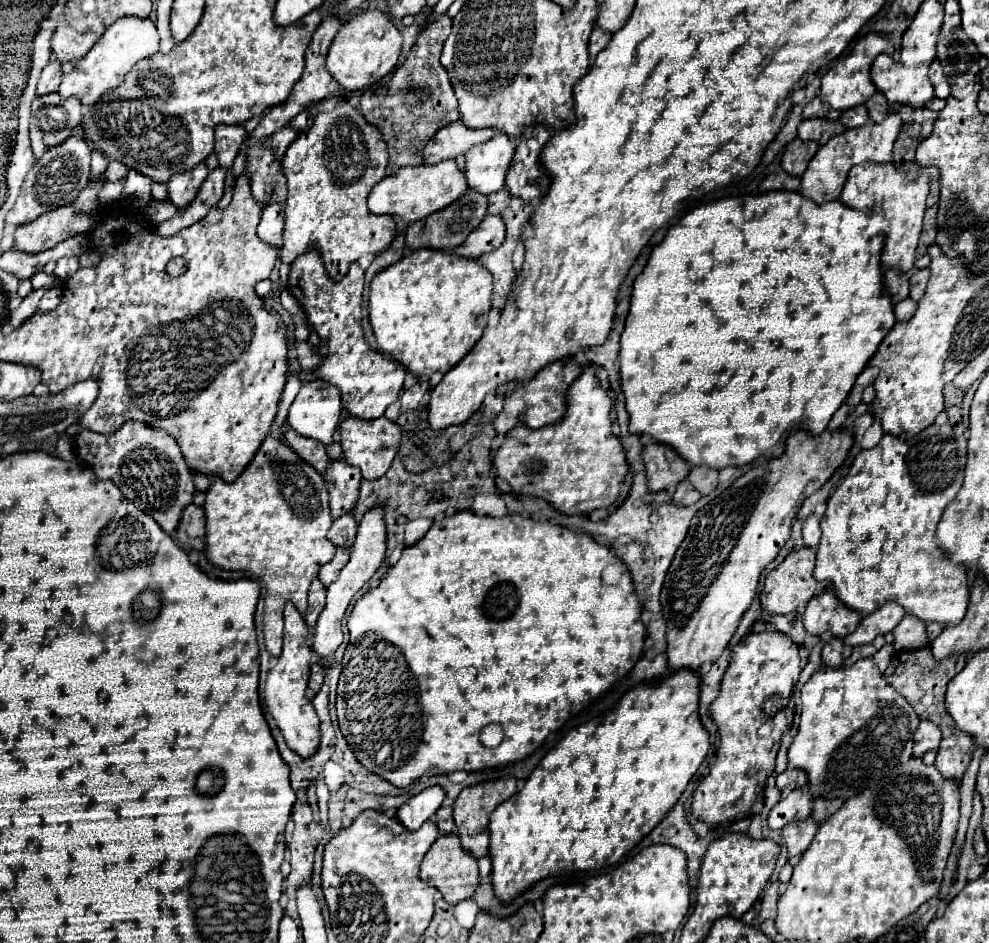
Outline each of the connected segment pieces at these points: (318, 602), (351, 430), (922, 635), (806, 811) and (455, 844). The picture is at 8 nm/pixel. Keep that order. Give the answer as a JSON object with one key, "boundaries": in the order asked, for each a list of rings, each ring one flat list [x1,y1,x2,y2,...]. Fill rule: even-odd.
{"boundaries":[[[315,577,309,587,309,607,305,611,305,621,309,627,315,625,323,607,325,607,325,585,319,581,319,577]],[[349,417,339,425,339,435,341,435,341,447,343,447,343,461,353,467,359,467,363,473,363,479,379,479,381,475,385,475,385,471,391,467,391,461,401,441,399,425,386,417,373,420]],[[905,615,905,617,901,619,901,623,893,629,893,637,895,637,893,647,895,647,897,651,923,649,923,647,927,647,927,643,929,643,927,631,925,631,925,623,921,623,921,621,915,619,913,615]],[[795,789,785,793,785,797,771,809,767,825,769,829,783,829,789,823,803,821,811,815,811,795,809,789]],[[447,833,447,835,439,835,437,841,431,845,431,849,427,851,423,863,421,863,421,873,419,877,423,881,429,881,433,887,437,887,443,895,443,899,451,905,457,905,463,899,469,899,477,885,479,885,479,869,477,869,477,859,465,851,461,847,459,835,457,833]]]}

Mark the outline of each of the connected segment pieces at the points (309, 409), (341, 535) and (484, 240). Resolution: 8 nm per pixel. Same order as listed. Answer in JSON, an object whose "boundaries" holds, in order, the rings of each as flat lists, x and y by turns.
{"boundaries":[[[311,379,303,381,295,401,289,409,289,425,303,437,321,441,323,445,333,441,335,427,341,415,341,397,337,387]],[[349,511,349,513,333,519,333,525,329,529,329,541,333,545,351,547,355,541,355,533,357,533,357,523,353,519,353,513]],[[485,215,481,225,461,243,461,247,455,249,457,255,477,259,483,253,489,253,497,249,505,241,505,223,499,215]]]}

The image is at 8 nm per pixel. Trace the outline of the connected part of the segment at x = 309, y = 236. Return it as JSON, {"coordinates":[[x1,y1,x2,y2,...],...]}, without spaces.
{"coordinates":[[349,103,335,107,333,111,319,113,307,131,301,131,297,139,287,147,283,157,283,173,287,177,287,203,285,203,285,227,283,227,283,247,279,249,279,259,283,263,293,263,293,259,309,249,319,249,325,259,325,269,331,279,341,279,349,263,357,261,361,255,377,255,387,249,395,235,395,221,391,215,375,215,367,209,367,193,375,183,385,177,387,151,385,141,377,135,377,127,369,127,359,109]]}

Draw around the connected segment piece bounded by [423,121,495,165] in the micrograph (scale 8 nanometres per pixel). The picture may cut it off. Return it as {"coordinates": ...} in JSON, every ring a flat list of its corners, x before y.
{"coordinates":[[461,121,445,125,425,145,423,151,425,165,435,165,445,159,455,159,457,155,465,155,473,145,485,143,493,135,495,135,493,129,469,129]]}

